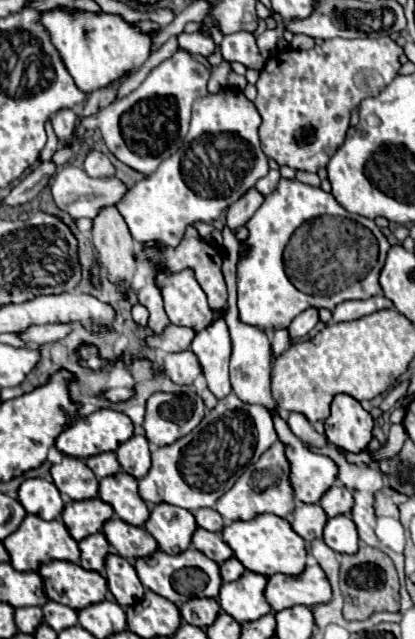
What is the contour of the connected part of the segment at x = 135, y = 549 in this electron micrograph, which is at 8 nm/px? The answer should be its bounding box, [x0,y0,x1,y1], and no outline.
[102,518,158,558]

